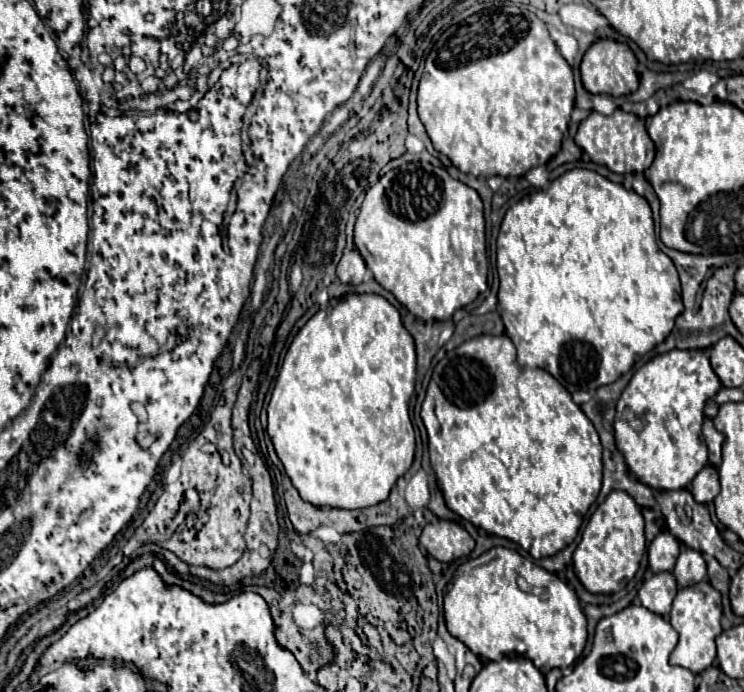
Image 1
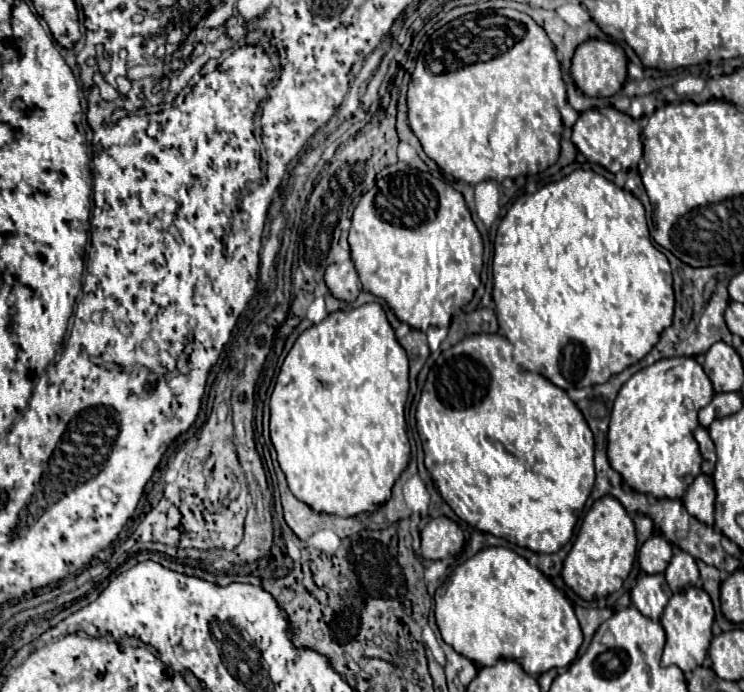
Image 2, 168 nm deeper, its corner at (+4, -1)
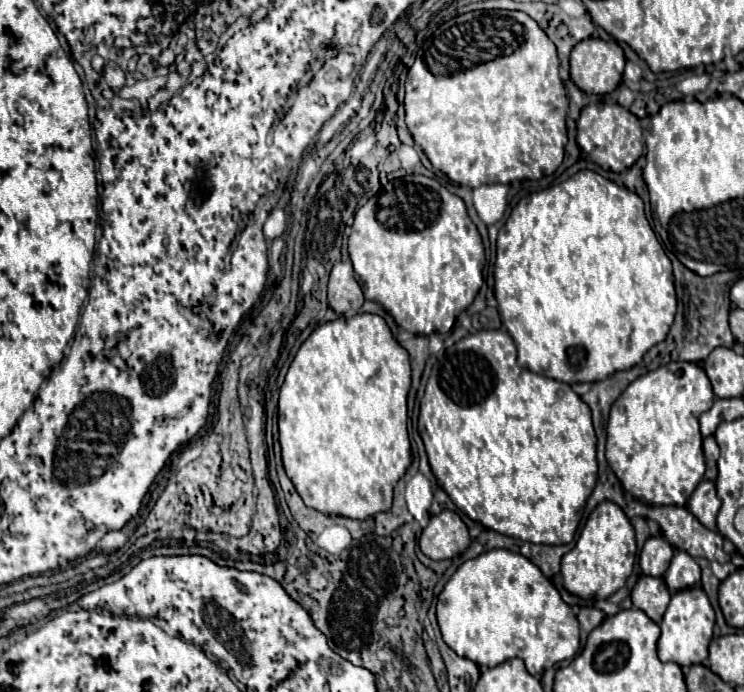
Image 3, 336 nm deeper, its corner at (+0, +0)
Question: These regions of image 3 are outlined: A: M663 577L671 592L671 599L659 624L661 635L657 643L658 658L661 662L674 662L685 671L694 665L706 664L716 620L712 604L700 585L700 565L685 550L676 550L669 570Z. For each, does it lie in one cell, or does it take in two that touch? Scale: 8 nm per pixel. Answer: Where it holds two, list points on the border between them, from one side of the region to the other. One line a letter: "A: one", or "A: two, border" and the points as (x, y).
A: two, border (699, 584), (686, 586), (671, 595)

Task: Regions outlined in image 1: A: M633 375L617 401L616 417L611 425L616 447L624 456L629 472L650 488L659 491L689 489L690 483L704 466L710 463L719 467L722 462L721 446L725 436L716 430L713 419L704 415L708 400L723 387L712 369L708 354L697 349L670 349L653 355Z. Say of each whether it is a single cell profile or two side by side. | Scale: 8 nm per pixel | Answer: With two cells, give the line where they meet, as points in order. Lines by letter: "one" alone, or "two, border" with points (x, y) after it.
A: two, border (704, 416), (700, 432), (705, 443), (709, 462)

